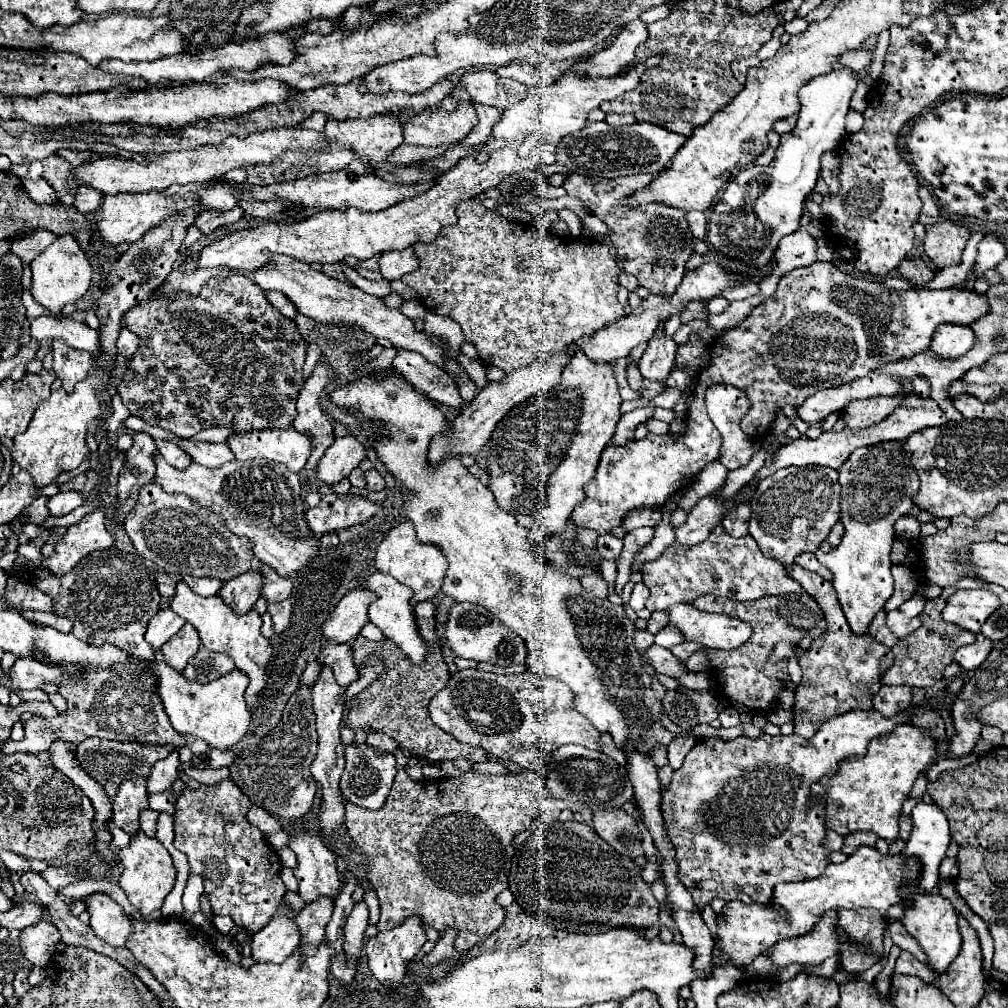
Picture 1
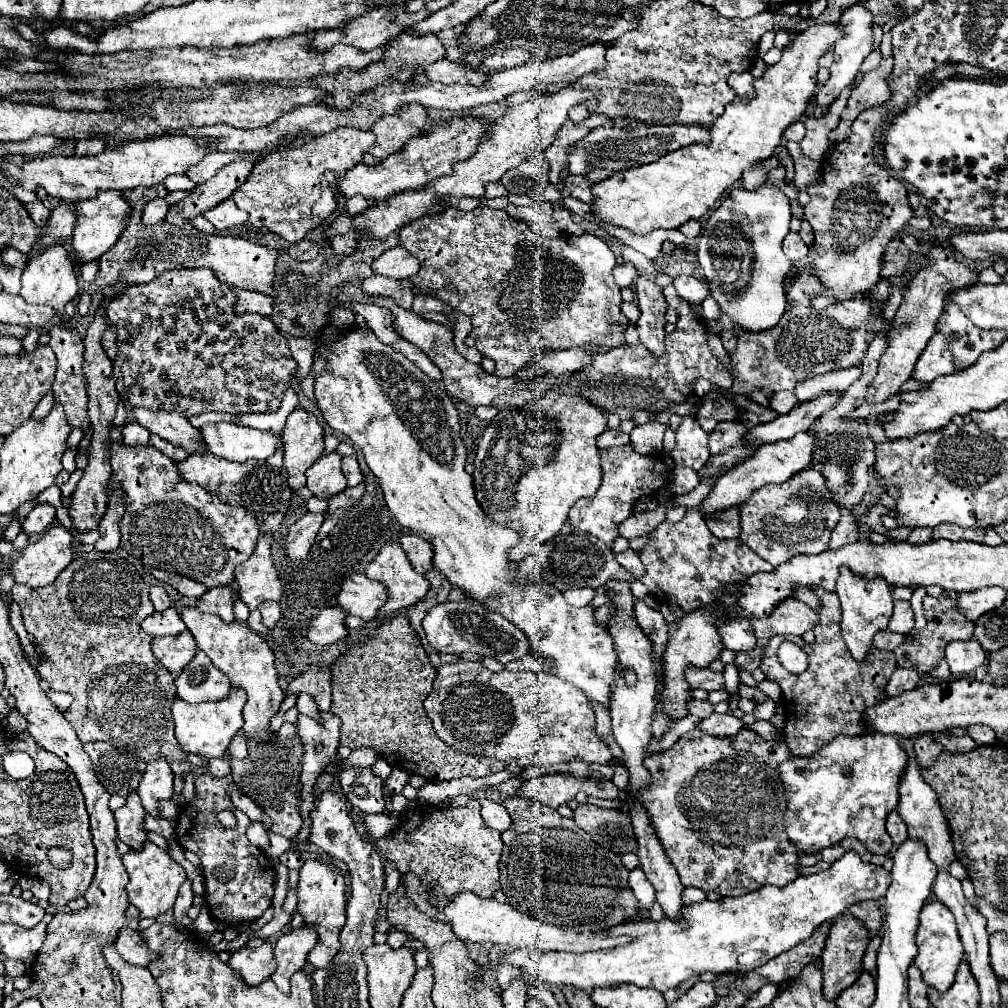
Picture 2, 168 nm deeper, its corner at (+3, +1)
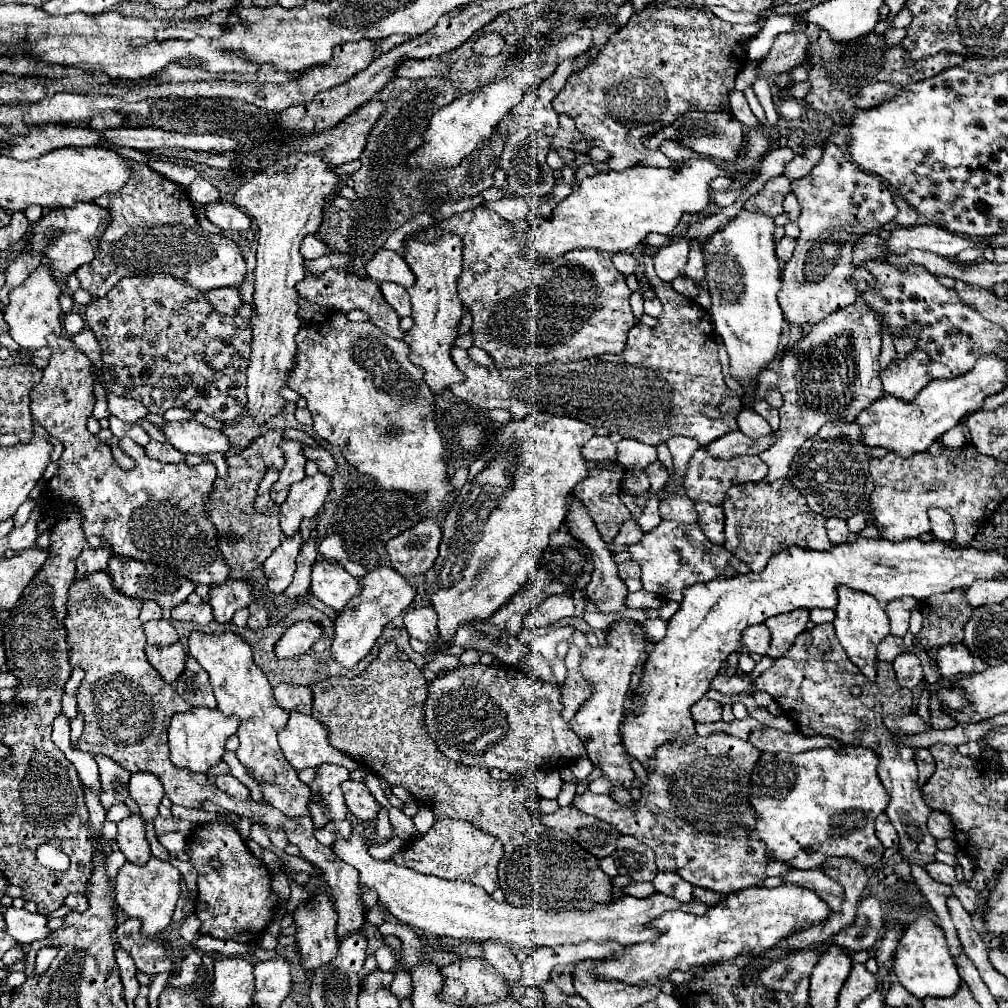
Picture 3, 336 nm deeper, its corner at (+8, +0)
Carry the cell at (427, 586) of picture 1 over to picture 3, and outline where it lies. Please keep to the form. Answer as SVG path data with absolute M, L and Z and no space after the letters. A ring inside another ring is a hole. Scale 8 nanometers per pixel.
M379 566L367 572L361 578L361 586L363 592L357 598L353 598L349 608L345 608L345 612L341 612L335 620L335 640L331 646L333 658L345 668L353 668L363 656L369 654L383 626L391 622L397 614L407 610L417 594L417 590L391 566Z

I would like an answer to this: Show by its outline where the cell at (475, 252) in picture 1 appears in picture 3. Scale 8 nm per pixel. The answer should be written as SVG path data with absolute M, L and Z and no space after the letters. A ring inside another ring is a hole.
M483 204L477 206L477 208L473 208L473 210L459 212L459 214L451 216L451 218L439 222L437 226L431 226L425 232L417 232L413 236L407 236L403 240L403 246L411 238L421 240L421 242L433 242L433 240L439 240L441 234L459 234L463 238L463 272L461 272L461 276L457 280L459 298L461 298L463 306L467 308L467 312L473 316L473 326L471 326L473 344L477 348L483 348L495 360L497 368L517 368L521 364L547 364L547 362L553 362L553 360L575 362L575 360L585 360L585 358L593 358L593 356L601 356L601 354L617 354L617 352L621 352L625 348L625 344L627 344L627 332L635 326L635 318L633 318L633 312L631 312L631 306L629 306L631 290L625 284L625 276L613 266L613 262L611 262L611 258L607 254L583 248L583 250L577 250L577 252L567 252L565 256L559 256L557 260L547 260L543 264L533 264L533 260L529 260L527 256L521 256L521 252L525 248L525 234L517 232L511 222L503 220L499 214L495 214L491 208L487 208Z

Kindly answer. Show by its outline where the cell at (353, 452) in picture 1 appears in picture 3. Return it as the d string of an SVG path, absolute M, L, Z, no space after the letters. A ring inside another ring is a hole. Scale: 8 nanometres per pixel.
M323 472L305 476L293 484L285 504L281 504L281 532L285 536L293 536L299 530L301 518L313 518L325 504L329 488L329 476Z

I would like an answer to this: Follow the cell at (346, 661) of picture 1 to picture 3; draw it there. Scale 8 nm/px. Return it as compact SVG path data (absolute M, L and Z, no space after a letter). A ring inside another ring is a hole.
M279 684L275 686L275 700L283 710L299 710L303 714L311 714L313 708L313 696L311 688L295 686L295 684Z

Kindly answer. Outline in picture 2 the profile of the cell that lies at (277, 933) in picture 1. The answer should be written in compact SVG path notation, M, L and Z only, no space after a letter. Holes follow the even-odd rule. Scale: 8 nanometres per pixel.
M266 941L258 949L238 949L230 955L228 965L244 979L246 985L260 985L274 973L272 943Z

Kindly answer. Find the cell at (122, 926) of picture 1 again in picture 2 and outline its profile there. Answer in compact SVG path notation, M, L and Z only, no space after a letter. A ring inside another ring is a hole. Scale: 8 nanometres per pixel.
M128 905L126 923L120 929L120 935L114 943L114 947L118 949L118 953L122 955L124 961L128 961L132 965L138 965L138 967L148 967L152 961L158 959L158 955L148 949L146 941L140 935L138 923L140 923L140 913L136 911L134 905Z

